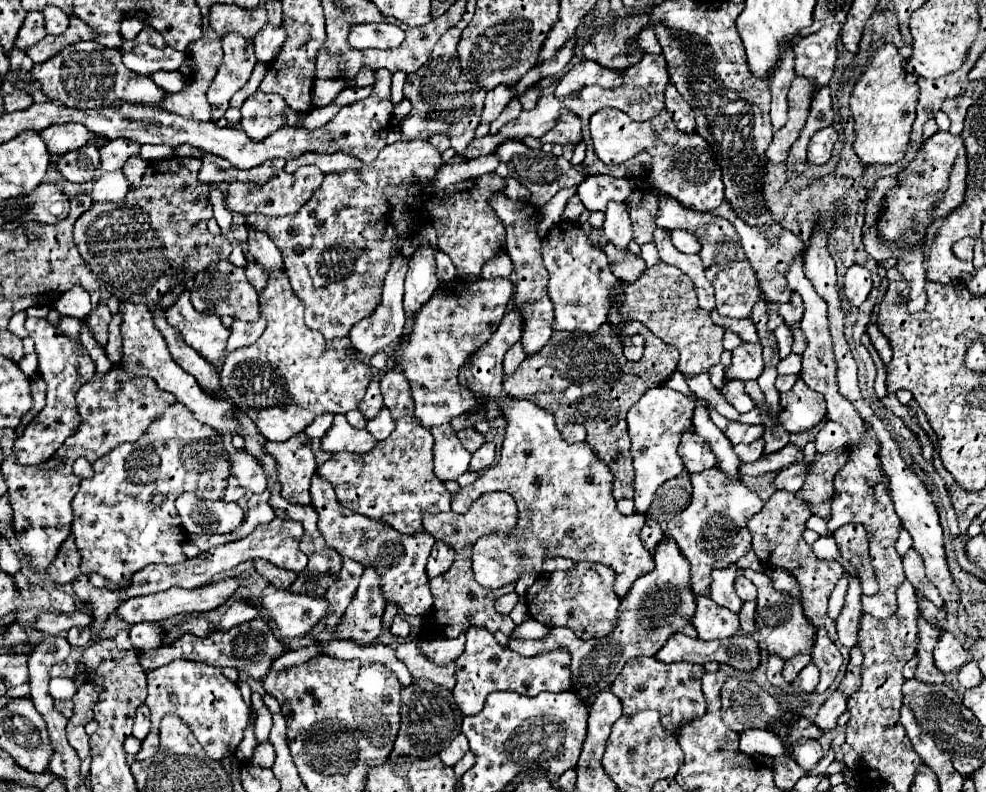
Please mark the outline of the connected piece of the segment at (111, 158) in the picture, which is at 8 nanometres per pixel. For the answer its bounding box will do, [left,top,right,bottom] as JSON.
[100,139,140,171]

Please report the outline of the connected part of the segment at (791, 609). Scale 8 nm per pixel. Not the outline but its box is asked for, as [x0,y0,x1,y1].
[742,571,816,659]

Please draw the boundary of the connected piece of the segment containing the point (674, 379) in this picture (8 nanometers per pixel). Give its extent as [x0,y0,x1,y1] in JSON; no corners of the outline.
[666,371,692,395]

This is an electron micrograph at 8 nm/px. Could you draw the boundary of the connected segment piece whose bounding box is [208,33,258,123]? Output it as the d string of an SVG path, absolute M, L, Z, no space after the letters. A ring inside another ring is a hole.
M228 33L222 37L222 47L224 57L208 89L208 101L212 105L210 119L214 123L224 117L232 95L248 83L252 69L258 63L252 39L244 39L238 33Z

